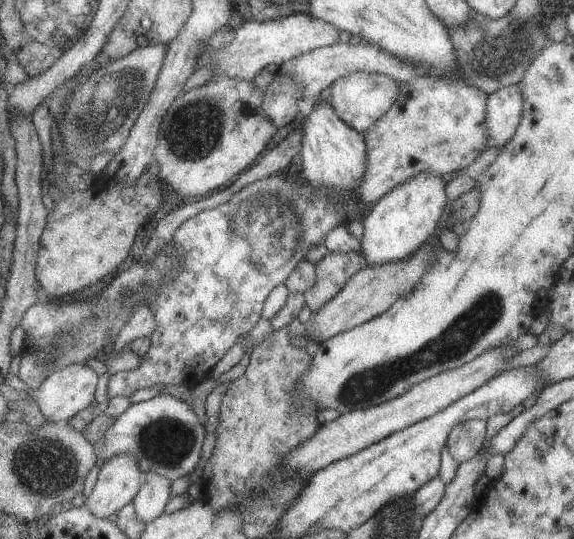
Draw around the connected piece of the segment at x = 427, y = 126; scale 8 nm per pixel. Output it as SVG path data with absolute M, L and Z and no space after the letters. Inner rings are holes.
M419 76L410 81L398 82L398 95L385 115L378 117L374 125L362 133L366 147L366 171L356 187L362 205L372 206L382 195L406 179L418 173L430 173L448 178L456 171L468 167L486 148L486 129L484 129L484 109L486 97L481 90L463 81L440 79L440 77Z

